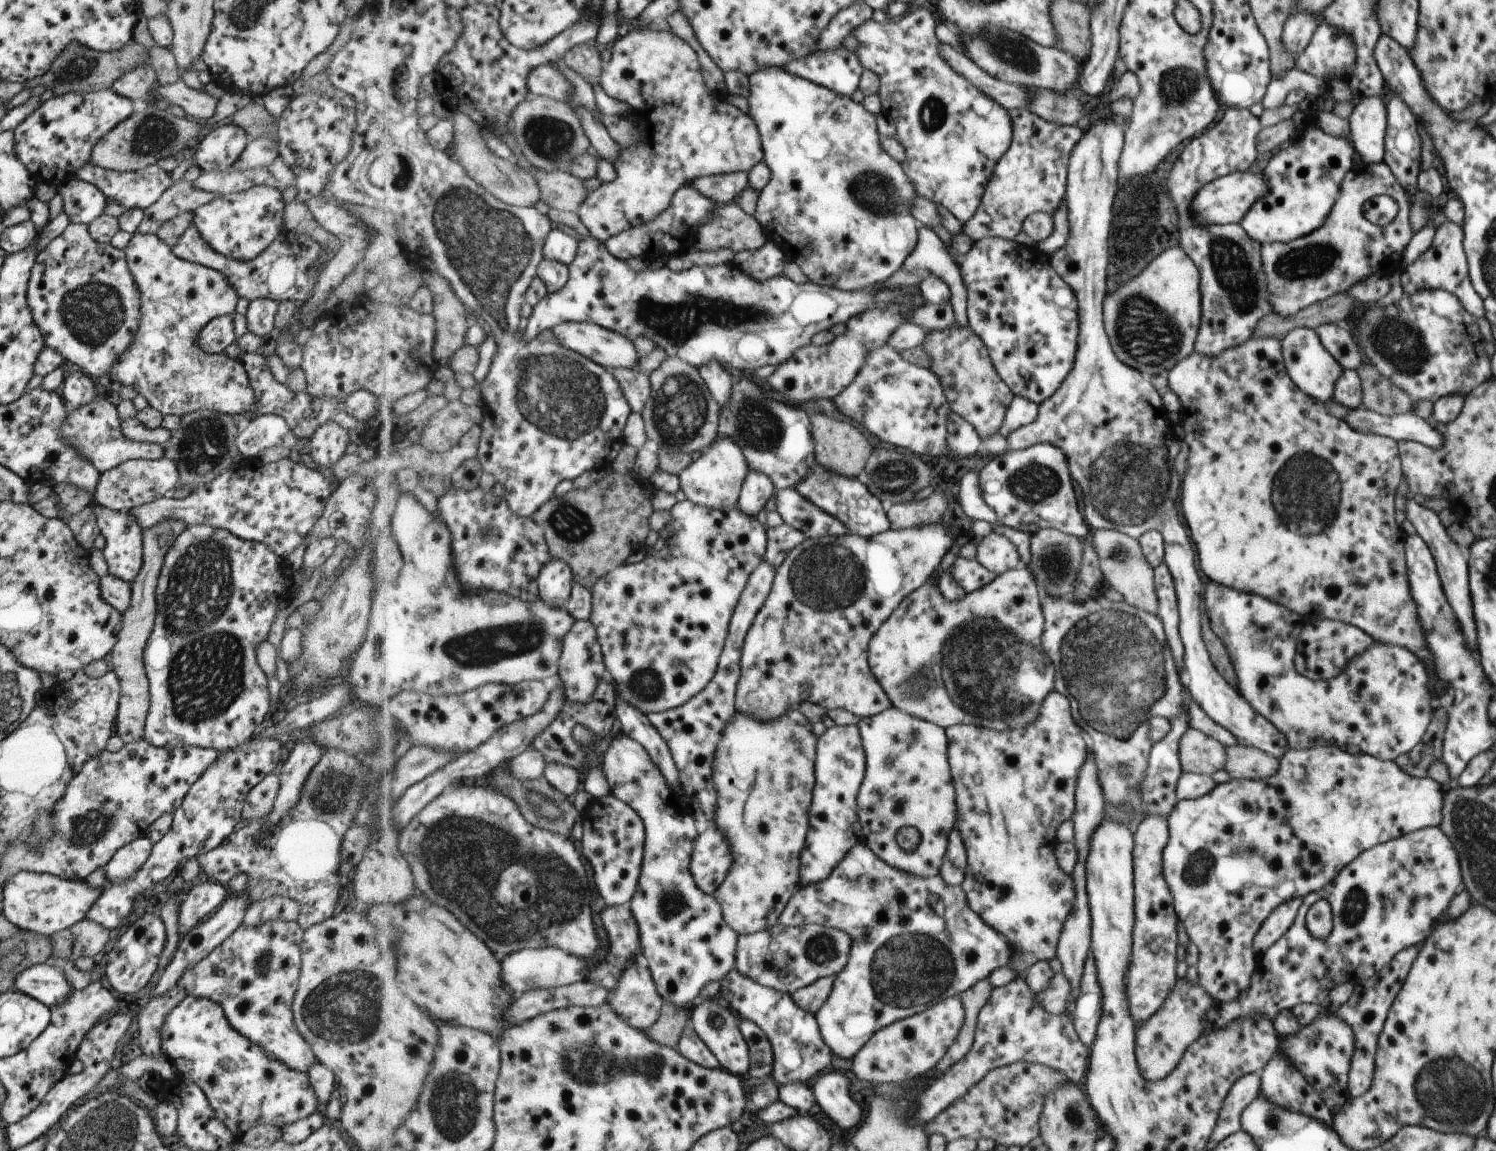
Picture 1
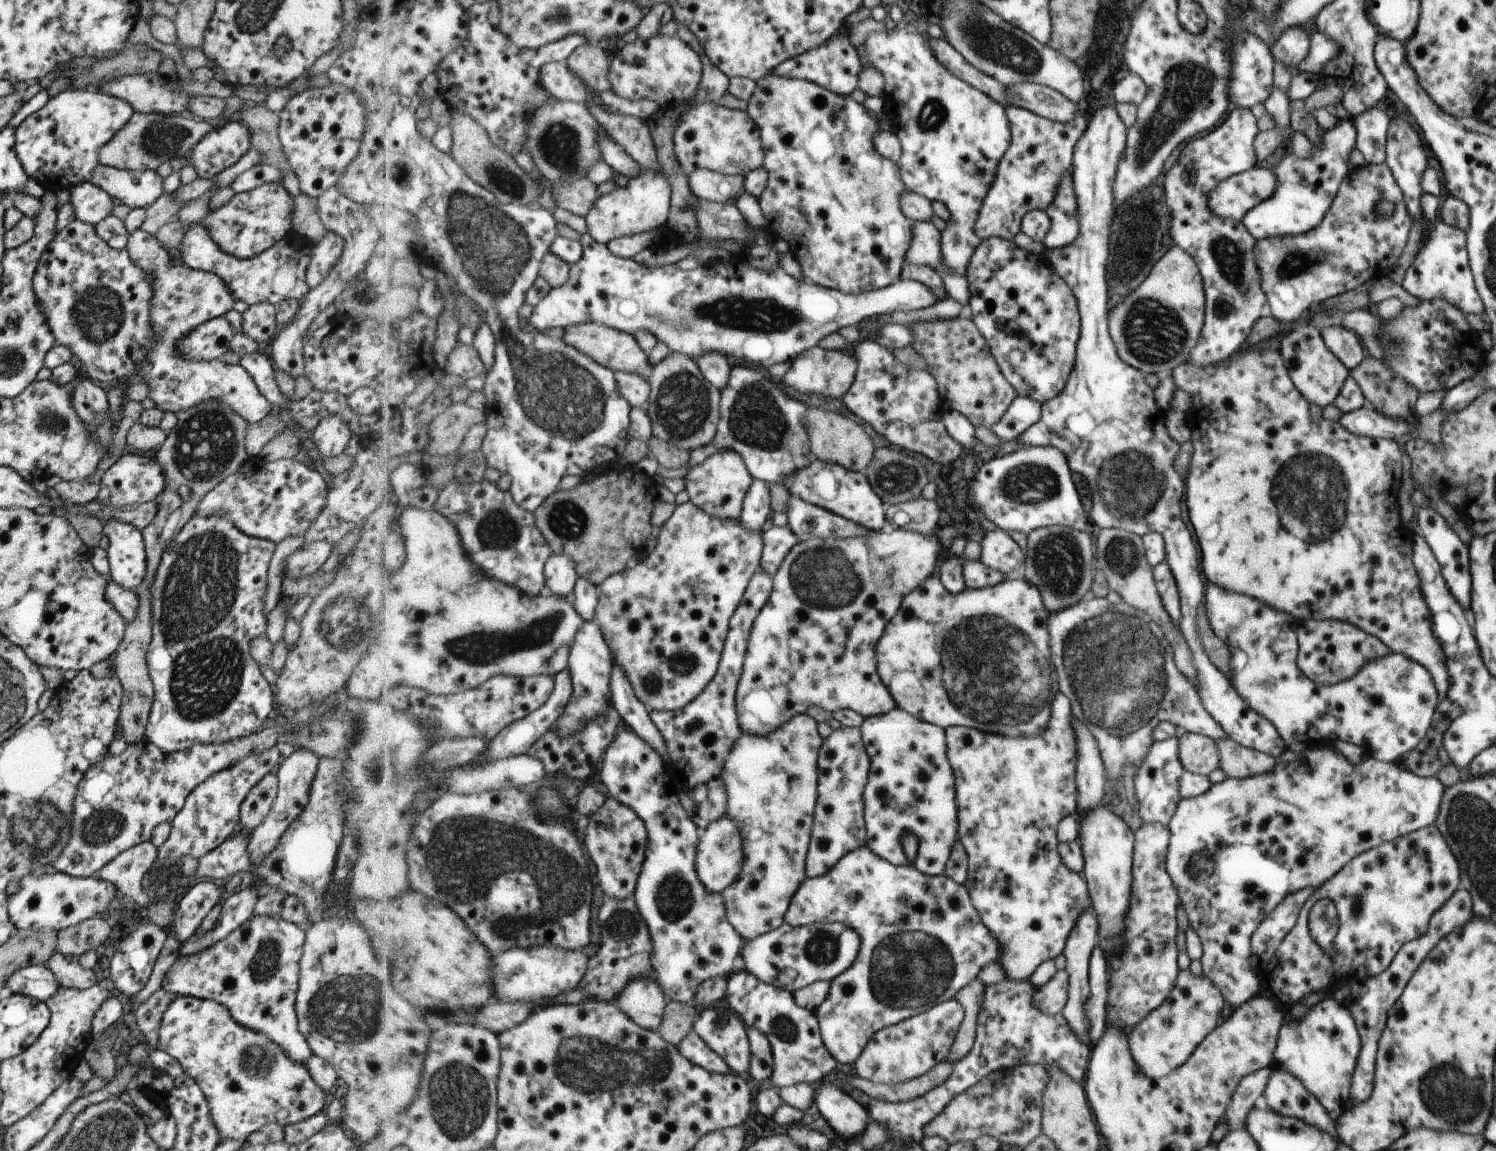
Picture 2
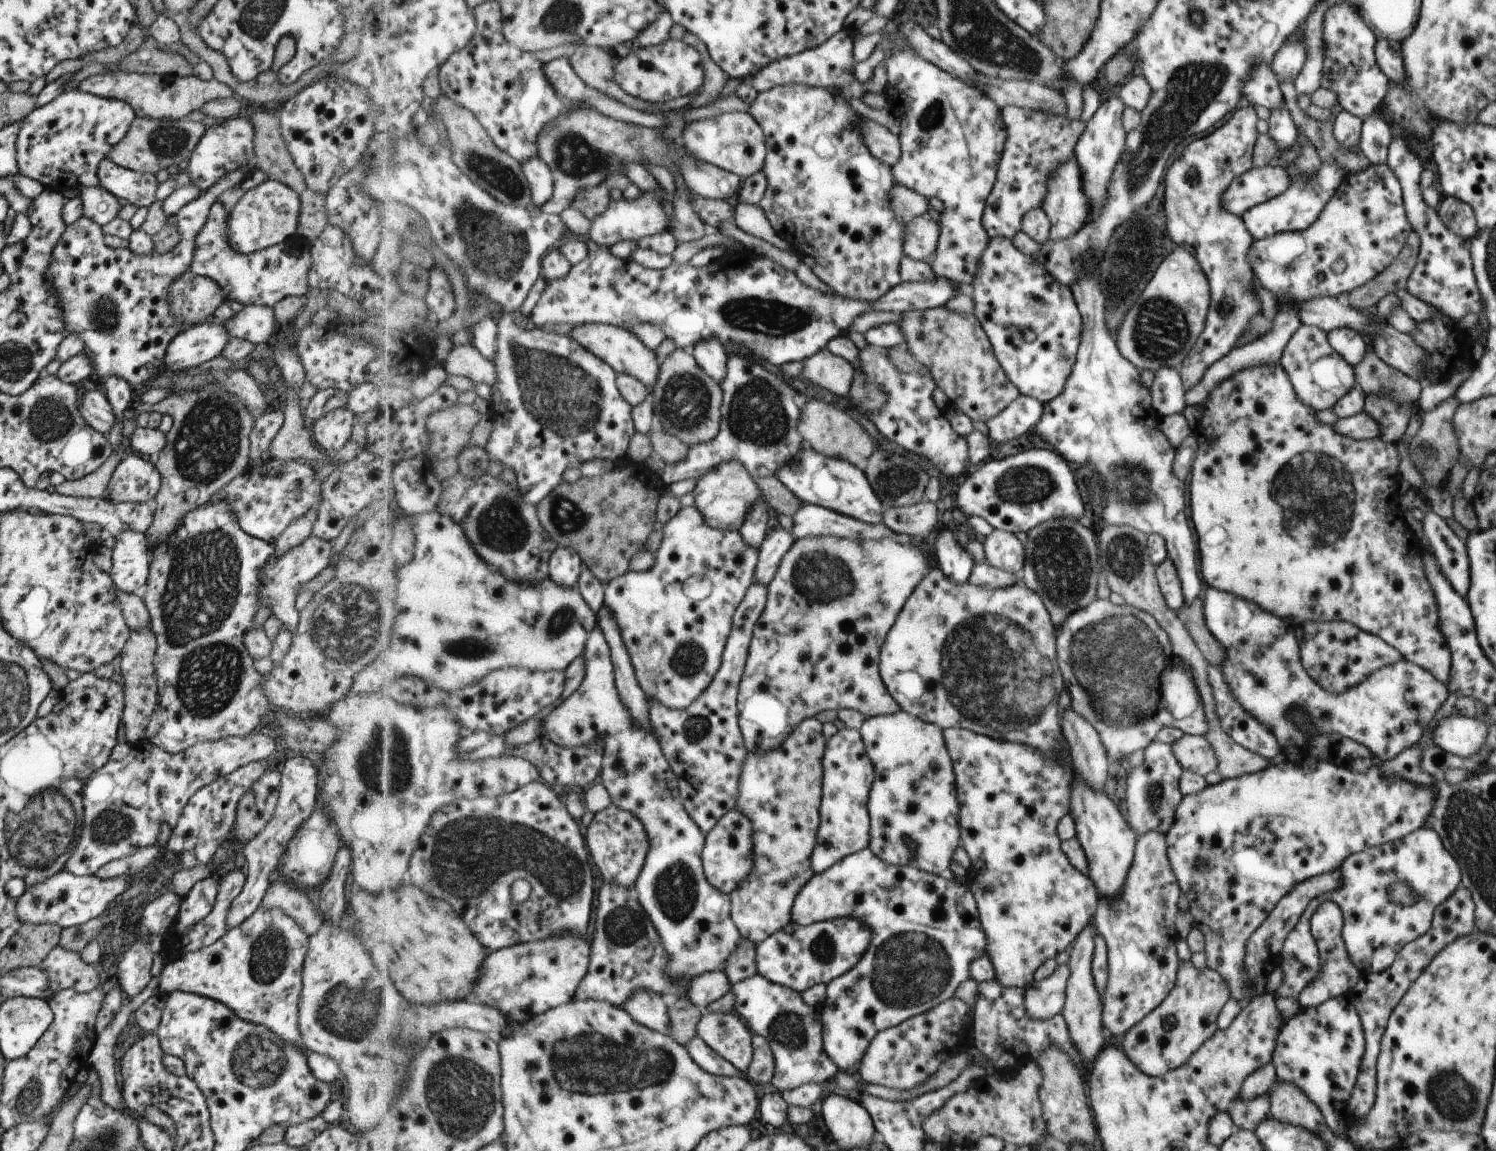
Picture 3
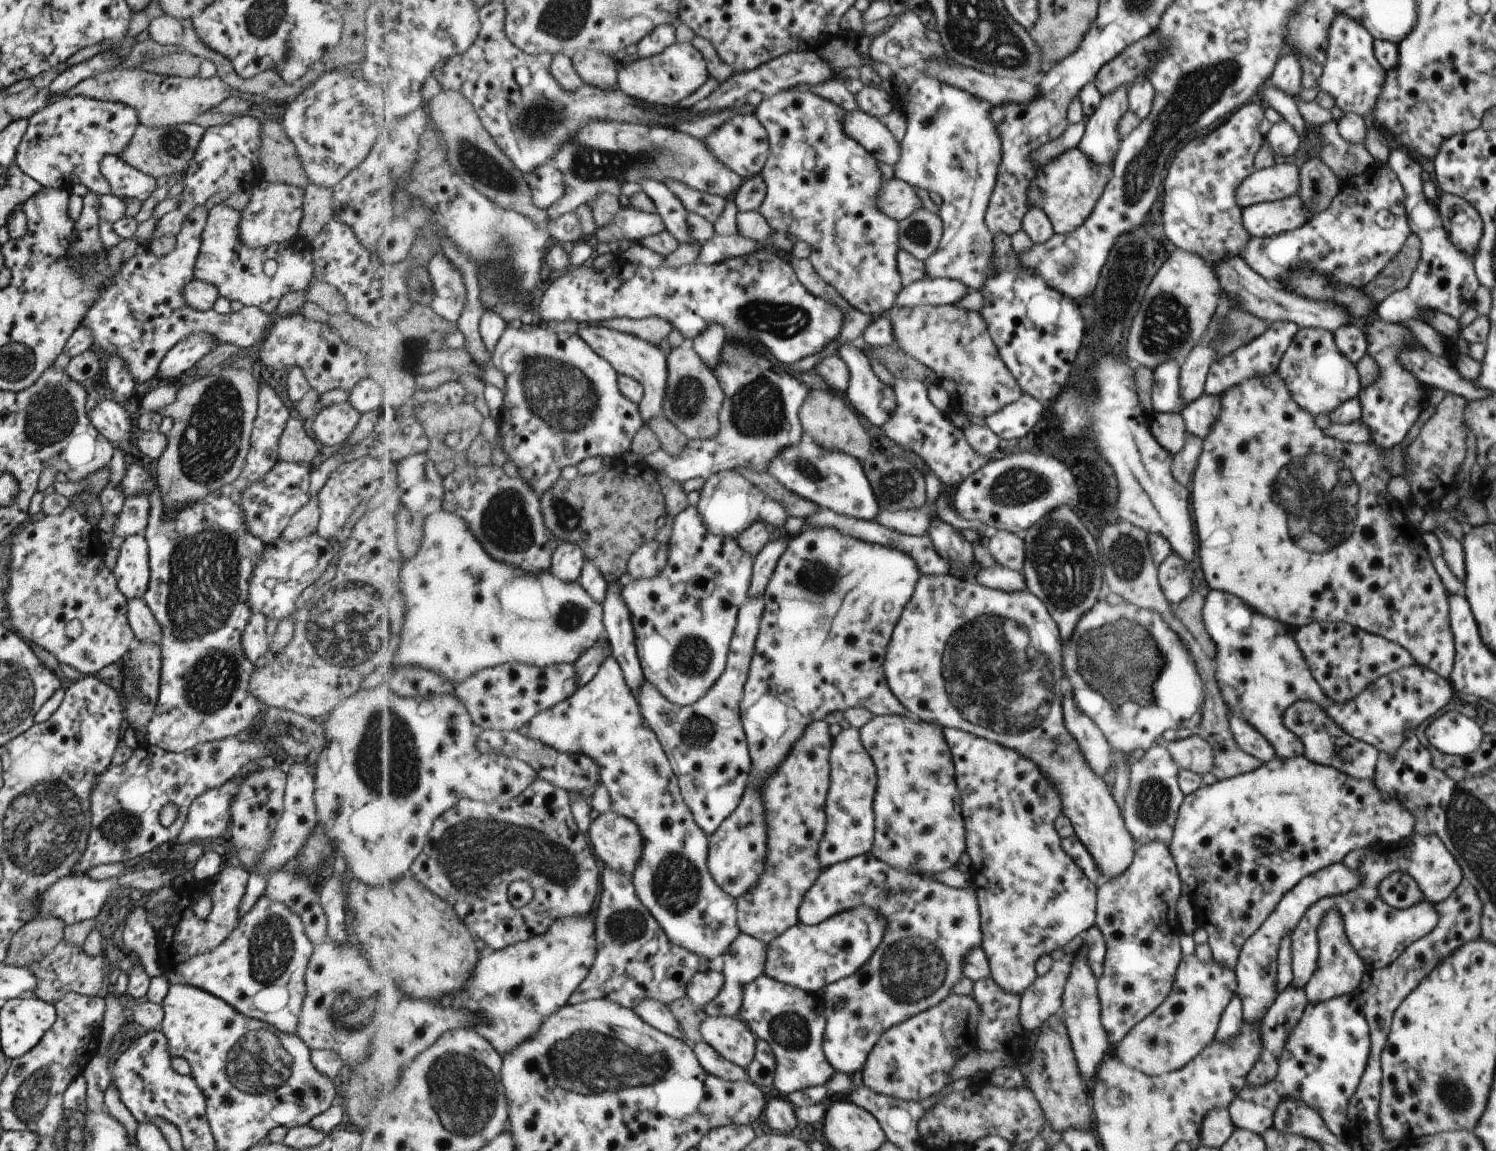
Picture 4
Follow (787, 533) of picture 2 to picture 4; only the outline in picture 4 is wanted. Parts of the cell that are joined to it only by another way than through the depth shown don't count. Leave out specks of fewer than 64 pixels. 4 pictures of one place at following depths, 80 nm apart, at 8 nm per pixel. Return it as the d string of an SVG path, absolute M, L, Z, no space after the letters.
M777 540L769 541L764 549L755 558L755 568L752 576L752 586L749 589L748 596L751 599L763 599L766 588L770 583L770 578L775 572L780 558L784 556L787 550L788 541Z

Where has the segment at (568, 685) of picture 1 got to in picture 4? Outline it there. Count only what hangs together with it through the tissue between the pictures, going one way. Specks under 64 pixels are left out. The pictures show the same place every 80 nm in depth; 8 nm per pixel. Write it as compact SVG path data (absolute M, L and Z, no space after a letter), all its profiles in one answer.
M610 655L589 684L579 688L567 701L536 714L522 731L528 737L558 751L583 753L597 762L601 782L607 786L612 796L612 810L633 819L644 836L643 857L632 877L641 902L661 923L674 945L705 956L707 960L715 960L717 956L727 953L742 932L738 922L737 899L724 891L720 883L713 879L708 867L711 838L695 822L691 807L687 806L681 794L679 778L675 776L672 762L660 738L644 720L641 703L627 684L620 662Z

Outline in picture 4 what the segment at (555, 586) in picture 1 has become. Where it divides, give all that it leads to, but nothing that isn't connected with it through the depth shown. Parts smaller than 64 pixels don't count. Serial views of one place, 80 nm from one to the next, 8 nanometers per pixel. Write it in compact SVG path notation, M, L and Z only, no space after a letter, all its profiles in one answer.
M560 542L552 556L551 572L564 581L579 581L588 556L574 542Z

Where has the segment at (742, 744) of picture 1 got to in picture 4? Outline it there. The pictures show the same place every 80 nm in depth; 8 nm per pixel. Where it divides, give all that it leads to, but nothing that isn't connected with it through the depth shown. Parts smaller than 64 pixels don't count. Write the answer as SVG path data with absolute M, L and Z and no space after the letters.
M812 722L804 731L800 741L796 742L792 753L780 766L778 772L766 779L761 787L758 787L765 799L766 815L768 816L768 861L764 876L760 876L758 885L737 899L738 922L743 933L750 934L768 944L800 922L800 908L805 895L825 870L819 852L820 844L823 842L828 828L826 802L832 785L832 762L830 760L835 742L831 728L832 725L829 722Z

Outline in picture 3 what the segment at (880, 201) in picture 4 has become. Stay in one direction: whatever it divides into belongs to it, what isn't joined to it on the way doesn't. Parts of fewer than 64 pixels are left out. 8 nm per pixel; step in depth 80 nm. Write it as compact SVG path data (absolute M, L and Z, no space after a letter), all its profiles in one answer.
M901 183L891 189L891 208L898 217L909 223L915 217L927 214L929 199Z

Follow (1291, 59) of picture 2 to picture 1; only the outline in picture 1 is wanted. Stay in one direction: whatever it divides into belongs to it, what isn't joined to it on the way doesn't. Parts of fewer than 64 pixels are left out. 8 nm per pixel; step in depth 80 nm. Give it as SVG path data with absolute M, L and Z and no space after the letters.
M1293 10L1284 22L1281 44L1293 58L1304 52L1320 20L1315 15L1307 15Z

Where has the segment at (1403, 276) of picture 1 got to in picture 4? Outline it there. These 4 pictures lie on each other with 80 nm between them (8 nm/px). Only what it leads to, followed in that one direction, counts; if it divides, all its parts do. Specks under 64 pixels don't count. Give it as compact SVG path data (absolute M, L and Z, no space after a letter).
M1397 146L1389 150L1386 165L1392 169L1404 189L1404 209L1408 211L1408 223L1420 242L1420 257L1408 283L1400 290L1378 302L1376 314L1381 320L1401 323L1409 318L1421 319L1422 313L1440 312L1455 320L1473 304L1473 292L1478 286L1472 260L1460 253L1448 239L1435 201L1426 199L1421 191L1422 168Z

